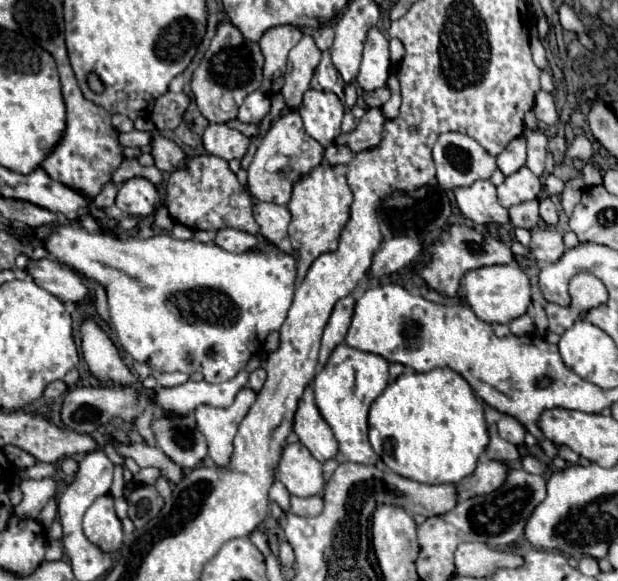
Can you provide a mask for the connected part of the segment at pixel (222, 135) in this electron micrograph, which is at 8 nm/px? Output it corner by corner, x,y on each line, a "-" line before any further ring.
209,124
203,134
203,146
209,154
223,158
223,160
241,160
247,152
249,138
243,136
239,130
229,128
227,124

